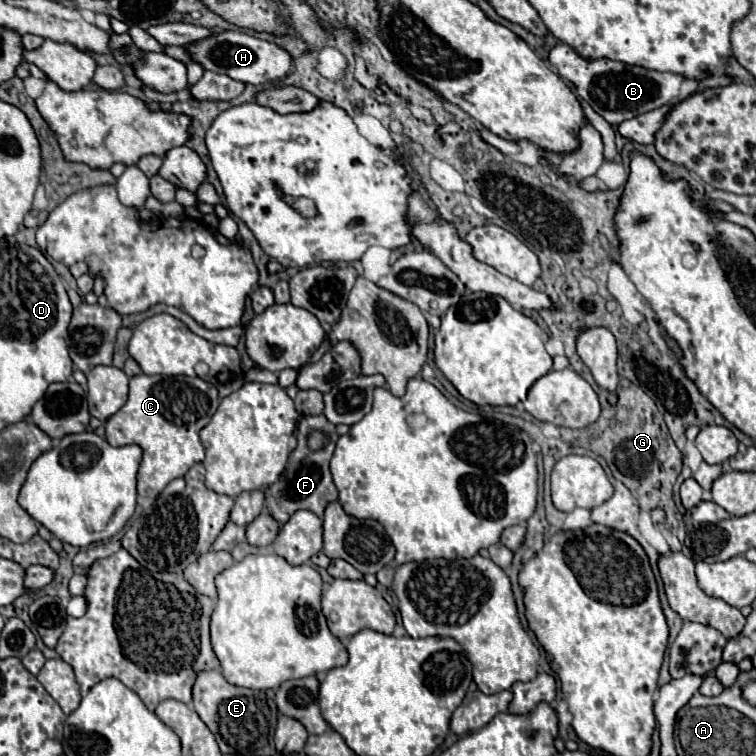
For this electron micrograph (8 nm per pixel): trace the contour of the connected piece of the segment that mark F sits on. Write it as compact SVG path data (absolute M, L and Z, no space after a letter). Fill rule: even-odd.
M306 416L308 420L302 420L300 422L300 428L298 428L298 446L296 450L290 454L288 458L288 464L282 472L282 476L266 490L266 508L270 512L272 518L276 518L278 522L286 522L294 512L298 510L310 510L314 512L318 518L324 516L324 510L330 502L336 502L338 500L338 490L332 482L332 476L330 476L330 470L328 470L328 462L332 458L332 452L334 452L334 442L338 440L338 434L336 434L336 426L332 426L326 418L322 416ZM312 428L318 428L318 430L324 430L328 436L330 436L330 444L320 450L320 452L310 452L308 446L306 446L306 434L308 430Z

